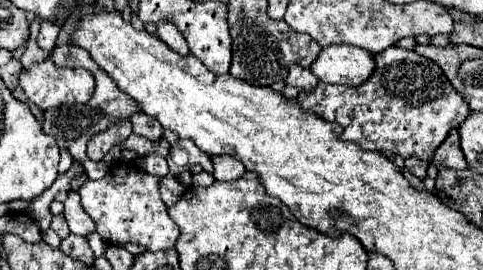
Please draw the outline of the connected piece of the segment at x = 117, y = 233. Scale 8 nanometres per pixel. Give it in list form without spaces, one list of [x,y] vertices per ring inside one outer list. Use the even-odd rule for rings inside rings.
[[[116,162],[102,180],[88,180],[80,188],[82,208],[96,222],[96,230],[106,244],[132,242],[146,246],[150,252],[176,246],[180,228],[170,220],[166,204],[160,198],[160,176],[142,172],[136,164]]]

